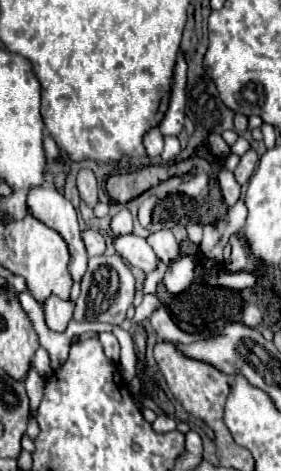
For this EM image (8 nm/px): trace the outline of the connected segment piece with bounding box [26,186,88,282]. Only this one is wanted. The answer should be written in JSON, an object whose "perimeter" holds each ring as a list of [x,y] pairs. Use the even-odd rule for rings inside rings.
{"perimeter":[[[36,186],[30,188],[26,198],[28,210],[34,218],[44,222],[46,226],[60,232],[60,236],[66,240],[70,250],[70,275],[76,282],[82,280],[82,274],[88,266],[88,252],[84,248],[78,220],[74,214],[74,206],[56,190],[50,186]]]}

